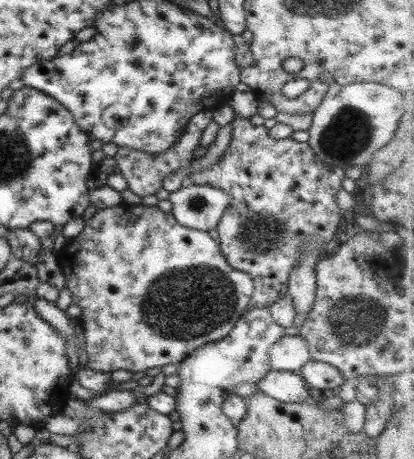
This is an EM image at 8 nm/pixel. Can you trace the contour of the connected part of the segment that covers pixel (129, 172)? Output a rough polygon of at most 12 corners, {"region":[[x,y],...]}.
{"region":[[210,109],[185,124],[163,154],[118,148],[112,159],[137,197],[155,195],[162,179],[186,164]]}

